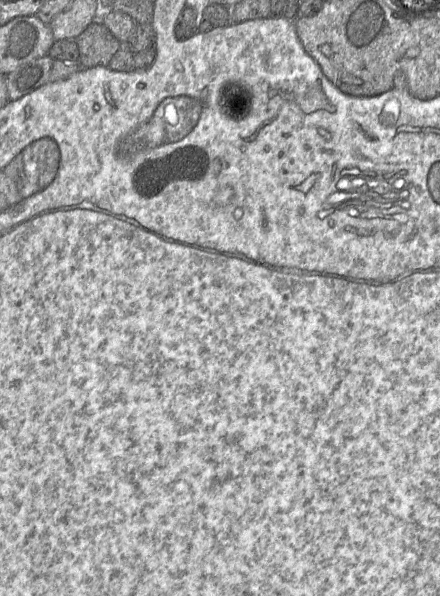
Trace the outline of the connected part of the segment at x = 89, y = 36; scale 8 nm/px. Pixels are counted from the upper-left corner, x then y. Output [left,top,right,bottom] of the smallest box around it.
[74,21,124,68]

